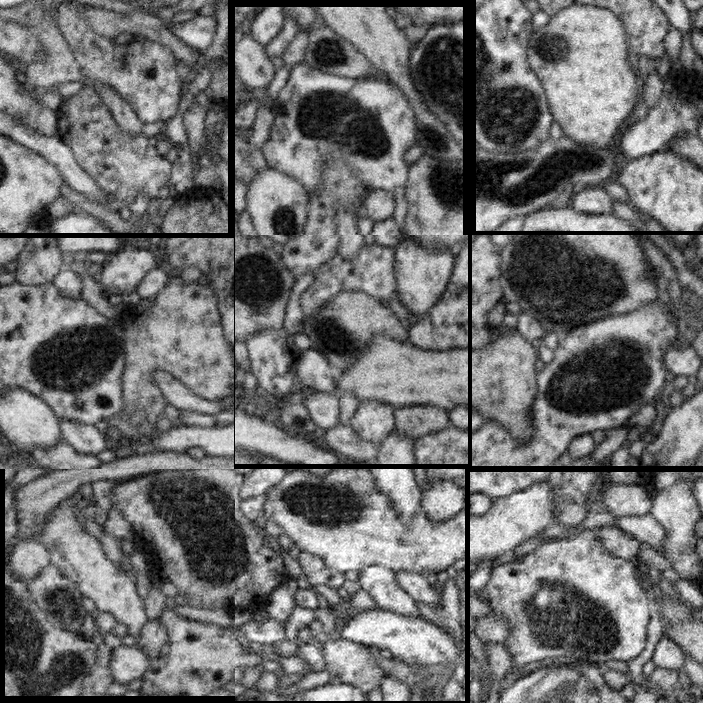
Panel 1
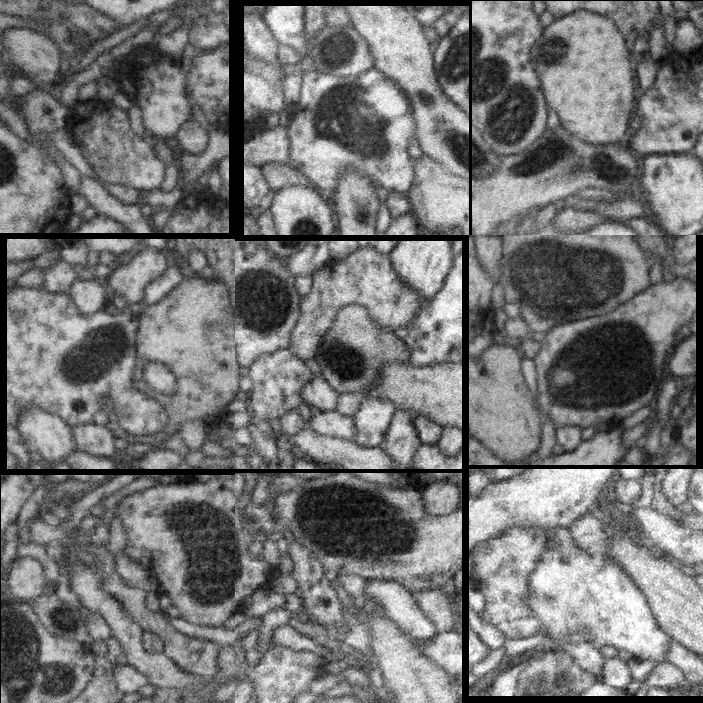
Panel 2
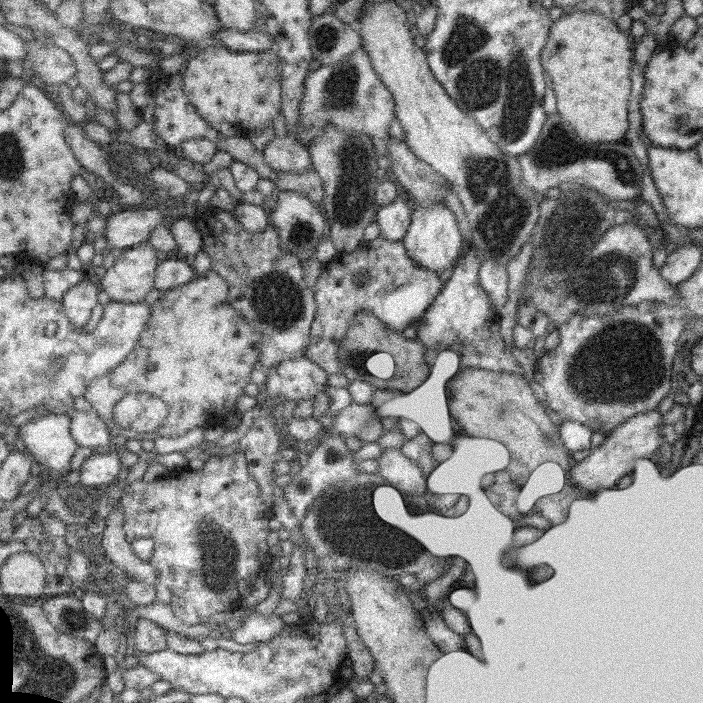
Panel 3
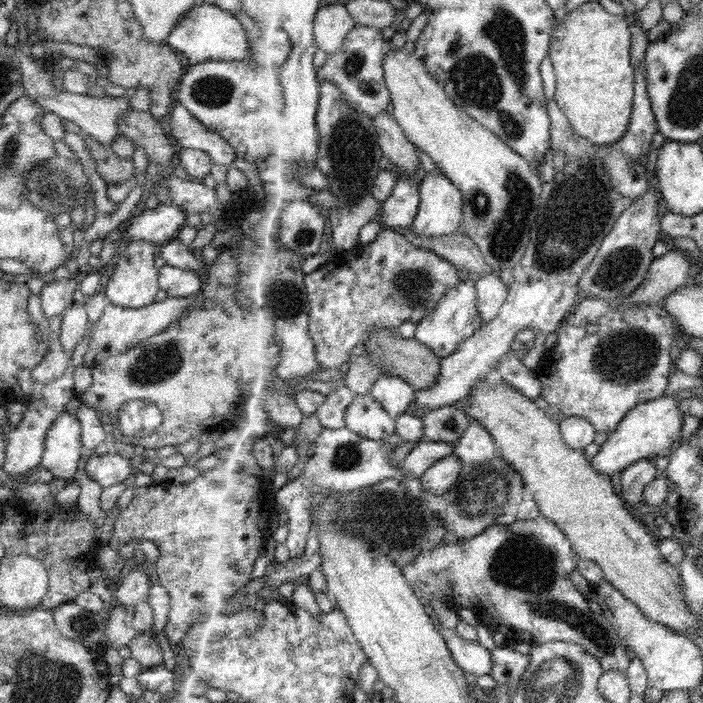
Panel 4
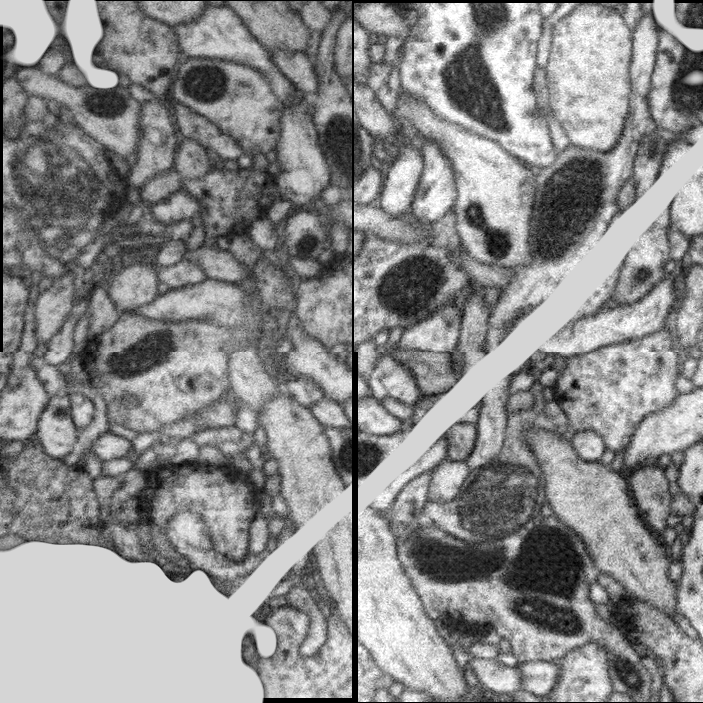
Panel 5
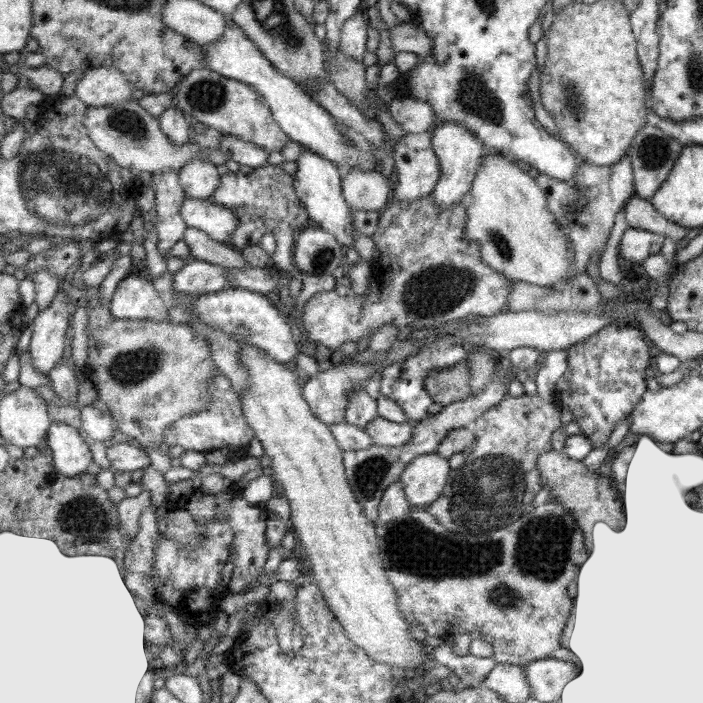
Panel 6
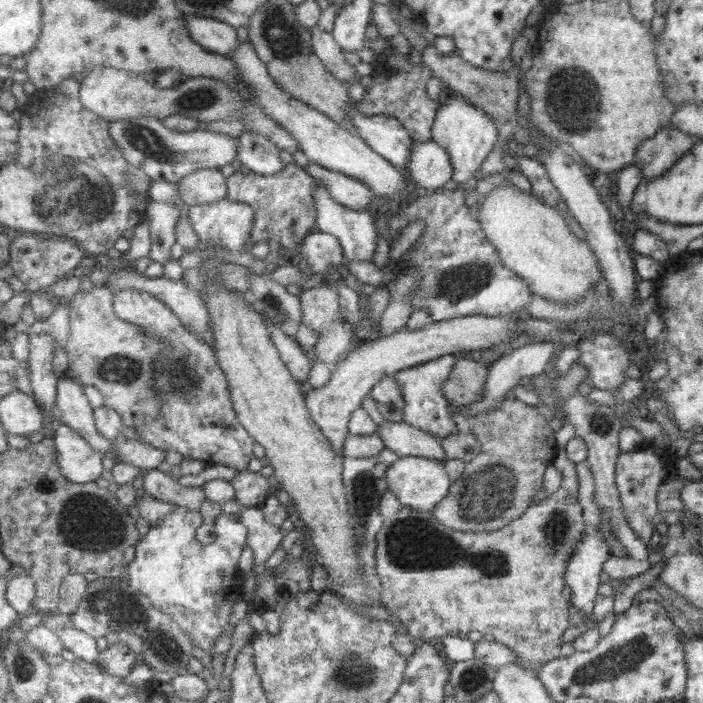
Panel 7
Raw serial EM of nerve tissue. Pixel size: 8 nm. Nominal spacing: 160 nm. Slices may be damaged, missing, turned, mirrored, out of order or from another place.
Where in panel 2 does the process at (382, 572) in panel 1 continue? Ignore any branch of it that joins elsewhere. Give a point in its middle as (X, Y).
(402, 606)

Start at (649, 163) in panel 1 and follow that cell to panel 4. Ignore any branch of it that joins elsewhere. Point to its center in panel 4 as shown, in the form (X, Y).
(688, 187)

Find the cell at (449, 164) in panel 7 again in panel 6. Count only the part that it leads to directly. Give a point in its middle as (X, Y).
(419, 169)

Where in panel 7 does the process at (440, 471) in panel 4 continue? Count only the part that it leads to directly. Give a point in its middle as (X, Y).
(422, 484)

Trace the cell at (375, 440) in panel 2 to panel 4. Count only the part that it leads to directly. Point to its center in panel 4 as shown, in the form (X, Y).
(395, 396)

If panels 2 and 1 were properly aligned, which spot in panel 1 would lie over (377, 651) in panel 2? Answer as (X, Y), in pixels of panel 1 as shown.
(380, 645)

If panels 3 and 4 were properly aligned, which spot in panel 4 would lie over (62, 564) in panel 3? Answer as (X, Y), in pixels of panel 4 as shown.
(62, 568)

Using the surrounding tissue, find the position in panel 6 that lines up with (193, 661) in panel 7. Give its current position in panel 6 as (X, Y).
(193, 661)

